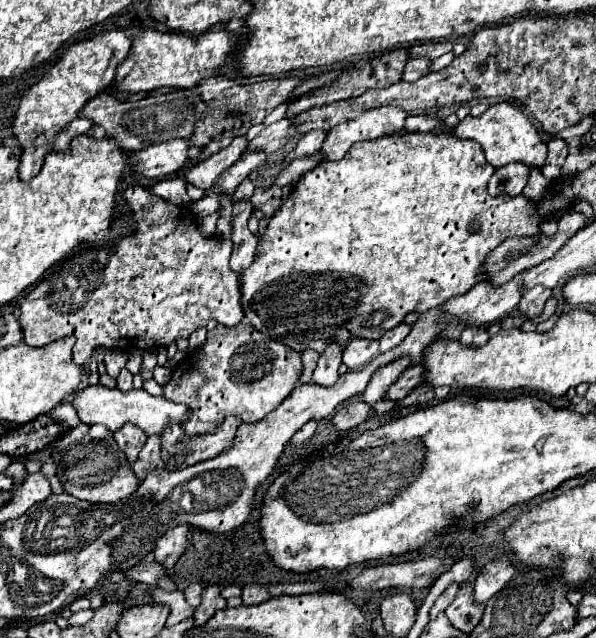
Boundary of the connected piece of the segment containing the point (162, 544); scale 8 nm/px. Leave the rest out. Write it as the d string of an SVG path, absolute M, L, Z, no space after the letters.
M173 526L169 528L157 542L155 552L155 562L159 562L163 568L173 568L183 554L187 546L187 534L189 526Z

